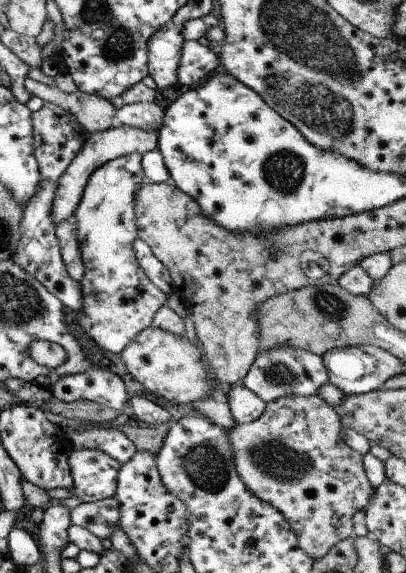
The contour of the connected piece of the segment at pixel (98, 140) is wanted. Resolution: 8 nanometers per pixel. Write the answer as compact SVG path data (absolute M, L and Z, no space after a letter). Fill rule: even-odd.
M112 126L105 131L87 134L85 141L82 143L81 150L75 154L70 164L64 169L62 176L57 180L51 204L51 219L55 226L73 216L88 177L102 163L122 155L127 155L128 153L143 155L145 152L152 151L155 146L157 146L156 133L147 133L126 126Z

